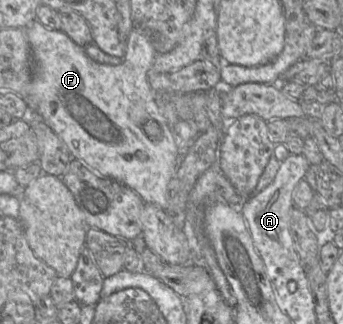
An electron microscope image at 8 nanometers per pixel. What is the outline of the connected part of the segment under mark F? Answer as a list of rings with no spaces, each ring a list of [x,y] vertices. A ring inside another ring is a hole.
[[[37,19],[28,26],[26,31],[34,63],[32,79],[27,87],[26,95],[24,96],[24,100],[29,109],[38,114],[40,118],[43,119],[43,121],[53,130],[53,132],[66,144],[73,159],[86,163],[90,168],[94,169],[94,171],[129,187],[135,191],[145,203],[155,204],[167,211],[168,185],[172,178],[175,177],[178,165],[180,164],[180,143],[167,120],[162,115],[159,106],[156,103],[156,91],[152,89],[148,81],[148,76],[150,72],[152,72],[152,66],[157,52],[147,35],[138,27],[134,27],[126,39],[126,53],[123,57],[123,62],[119,65],[108,65],[92,60],[86,54],[84,47],[77,45],[65,32],[62,30],[50,30],[42,25]],[[149,120],[156,121],[162,130],[162,138],[157,142],[152,141],[144,132],[143,127],[148,125],[147,122]]]

